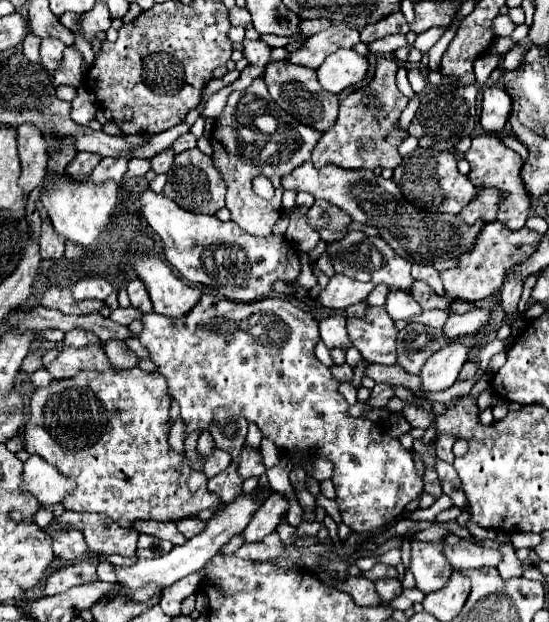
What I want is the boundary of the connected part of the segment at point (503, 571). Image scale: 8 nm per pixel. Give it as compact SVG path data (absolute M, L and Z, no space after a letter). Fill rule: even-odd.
M507 542L505 546L501 546L501 552L503 552L503 560L501 560L501 564L497 566L499 576L501 576L503 580L509 580L509 578L521 576L523 568L521 568L521 560L519 560L519 558L517 558L517 554L515 554L513 544L509 544L509 542Z

